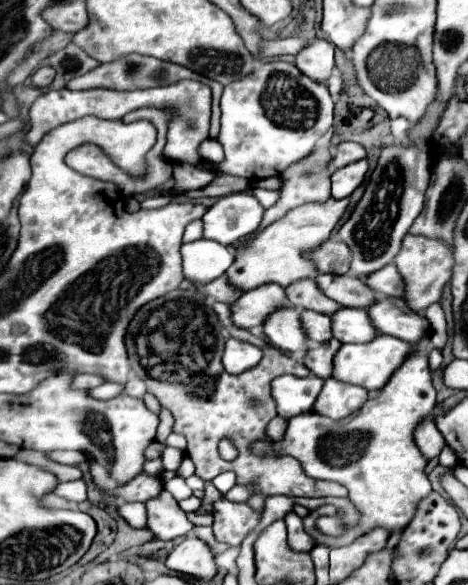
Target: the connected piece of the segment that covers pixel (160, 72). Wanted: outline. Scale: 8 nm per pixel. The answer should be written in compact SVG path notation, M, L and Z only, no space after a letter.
M126 54L126 56L120 56L118 60L112 60L112 62L106 62L106 64L98 64L94 70L78 76L78 78L72 78L66 82L66 88L68 90L88 90L88 88L118 88L118 90L142 90L142 88L152 88L152 86L166 86L166 84L172 84L172 82L178 82L178 80L184 80L184 78L194 78L194 80L200 80L204 84L208 84L212 88L212 126L210 126L210 138L216 138L220 131L220 117L221 110L218 106L220 97L223 91L223 86L210 80L210 78L204 78L184 66L176 66L176 64L170 64L170 62L162 62L158 58L152 58L152 56L142 56L142 54Z

